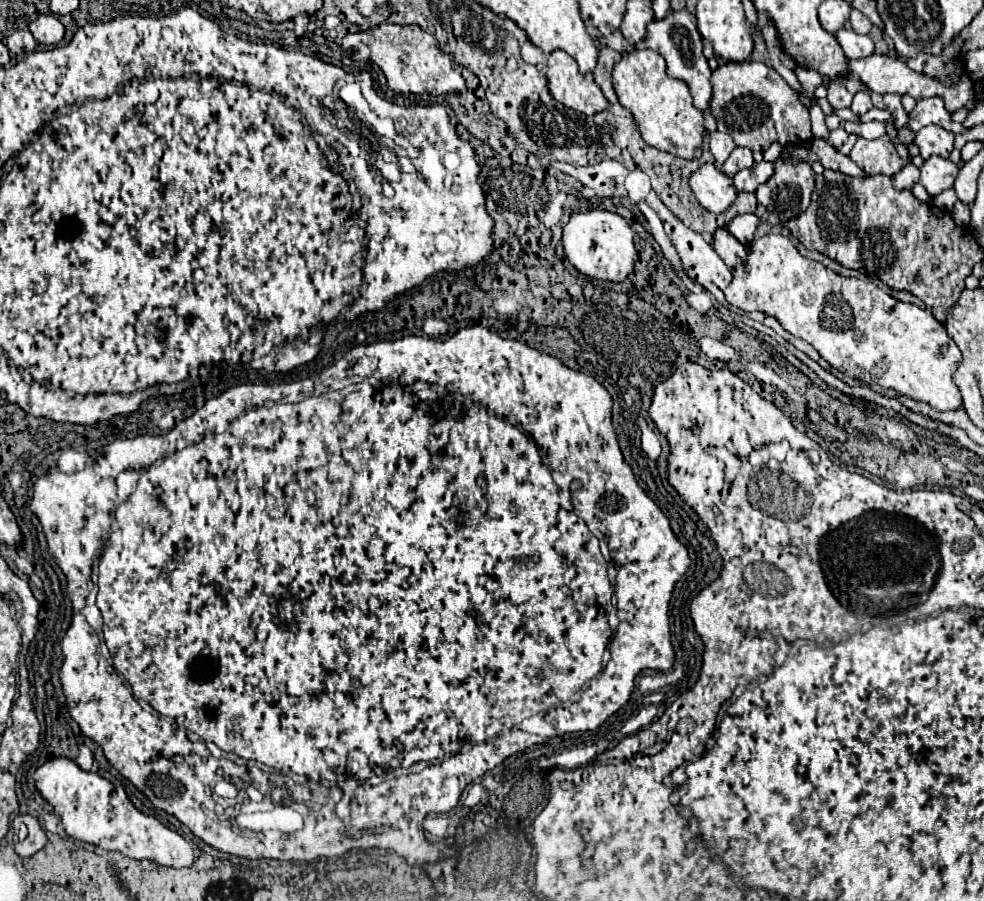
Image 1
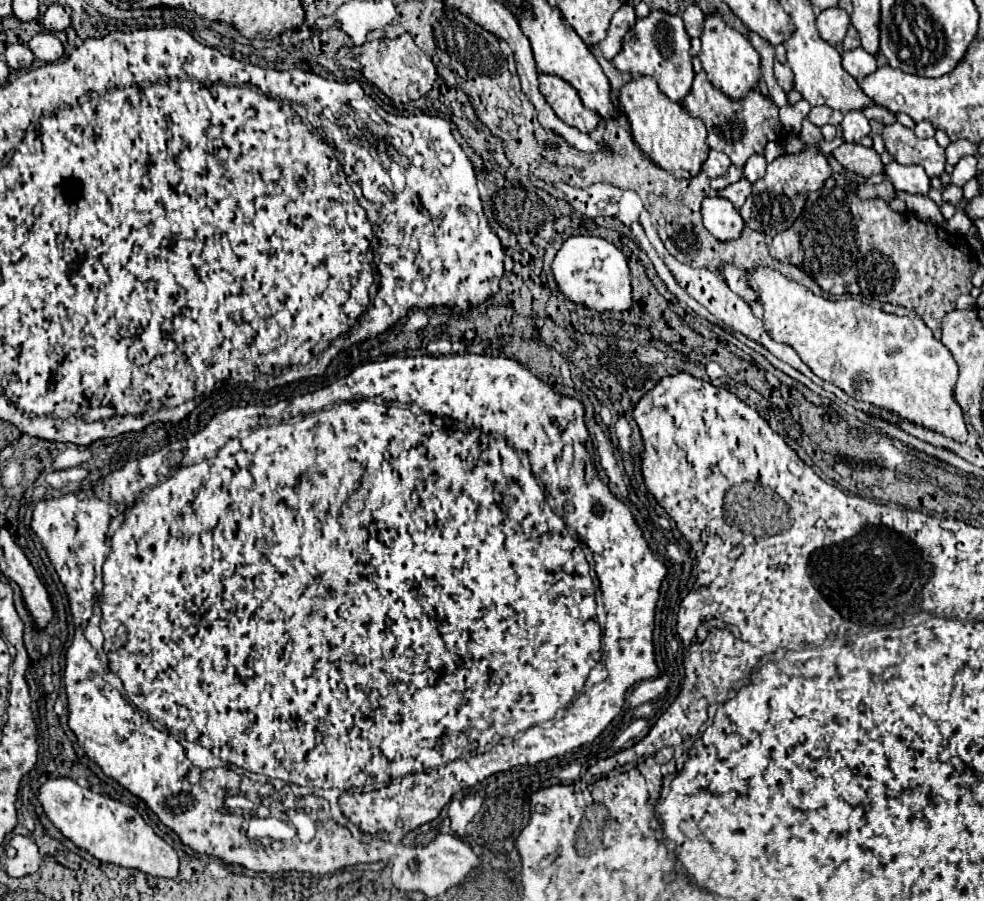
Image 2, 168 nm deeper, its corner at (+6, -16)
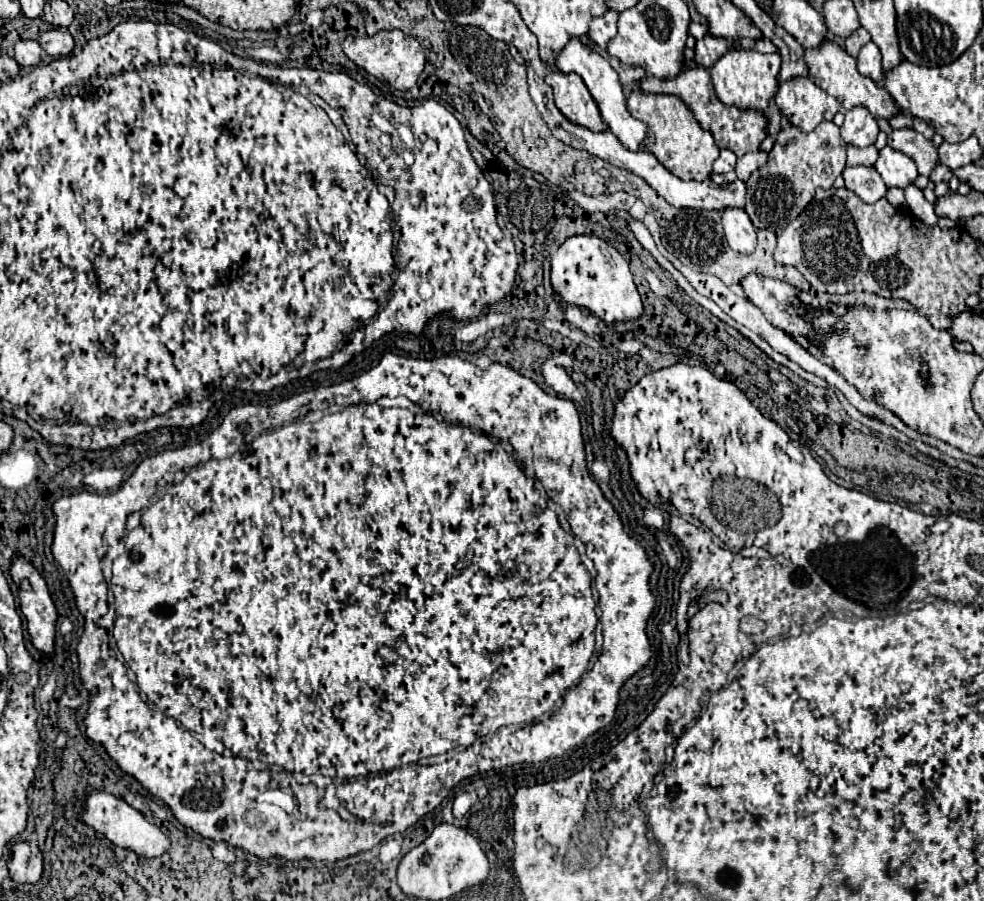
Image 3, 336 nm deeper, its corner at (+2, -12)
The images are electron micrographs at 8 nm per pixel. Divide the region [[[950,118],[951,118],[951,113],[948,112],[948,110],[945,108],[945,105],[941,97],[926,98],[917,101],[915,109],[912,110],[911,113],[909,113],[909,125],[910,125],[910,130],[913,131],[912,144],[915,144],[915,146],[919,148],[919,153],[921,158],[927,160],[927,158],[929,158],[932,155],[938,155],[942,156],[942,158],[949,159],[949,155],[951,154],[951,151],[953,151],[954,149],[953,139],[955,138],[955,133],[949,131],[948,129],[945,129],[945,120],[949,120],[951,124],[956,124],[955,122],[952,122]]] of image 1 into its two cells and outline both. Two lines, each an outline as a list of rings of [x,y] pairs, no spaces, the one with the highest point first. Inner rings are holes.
[[[941,97],[918,100],[915,109],[909,113],[910,130],[921,130],[929,125],[945,128],[945,120],[956,124],[950,118],[951,113],[945,108]]]
[[[929,125],[913,131],[913,143],[919,148],[921,158],[927,160],[932,155],[948,158],[954,149],[955,133],[948,129]]]

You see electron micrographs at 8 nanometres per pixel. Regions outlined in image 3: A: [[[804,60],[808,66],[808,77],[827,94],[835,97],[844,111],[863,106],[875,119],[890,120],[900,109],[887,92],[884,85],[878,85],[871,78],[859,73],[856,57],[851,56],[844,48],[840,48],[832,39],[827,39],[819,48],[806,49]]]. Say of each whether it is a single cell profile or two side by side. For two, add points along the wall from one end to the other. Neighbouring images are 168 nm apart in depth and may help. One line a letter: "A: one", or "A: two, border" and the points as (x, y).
A: one

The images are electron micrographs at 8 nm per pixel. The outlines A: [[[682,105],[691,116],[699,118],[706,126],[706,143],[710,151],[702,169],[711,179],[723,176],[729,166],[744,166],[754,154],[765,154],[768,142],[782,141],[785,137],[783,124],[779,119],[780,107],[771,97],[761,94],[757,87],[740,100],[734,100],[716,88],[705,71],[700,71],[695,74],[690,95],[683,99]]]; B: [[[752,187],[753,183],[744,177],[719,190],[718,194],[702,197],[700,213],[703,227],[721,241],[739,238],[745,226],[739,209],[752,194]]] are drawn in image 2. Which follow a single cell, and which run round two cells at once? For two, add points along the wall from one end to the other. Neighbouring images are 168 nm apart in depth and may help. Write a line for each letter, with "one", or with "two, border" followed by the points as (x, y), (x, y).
A: two, border (710, 149), (722, 151), (732, 164)
B: two, border (717, 194), (724, 197), (738, 211)

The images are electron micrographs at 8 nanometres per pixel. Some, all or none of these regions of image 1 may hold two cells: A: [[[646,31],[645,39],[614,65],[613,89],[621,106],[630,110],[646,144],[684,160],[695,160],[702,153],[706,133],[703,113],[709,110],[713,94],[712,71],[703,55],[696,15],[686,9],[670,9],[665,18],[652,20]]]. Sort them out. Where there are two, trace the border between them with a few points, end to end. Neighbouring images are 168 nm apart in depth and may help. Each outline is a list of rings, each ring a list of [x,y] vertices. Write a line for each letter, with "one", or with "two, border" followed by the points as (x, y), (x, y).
A: two, border (633, 48), (656, 50), (665, 62), (666, 72), (686, 85), (693, 105), (703, 112)

